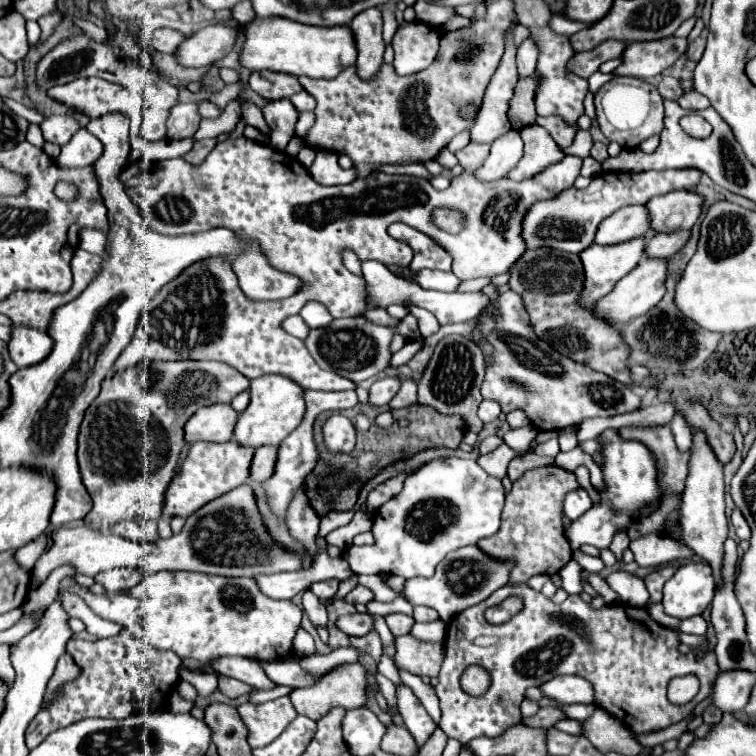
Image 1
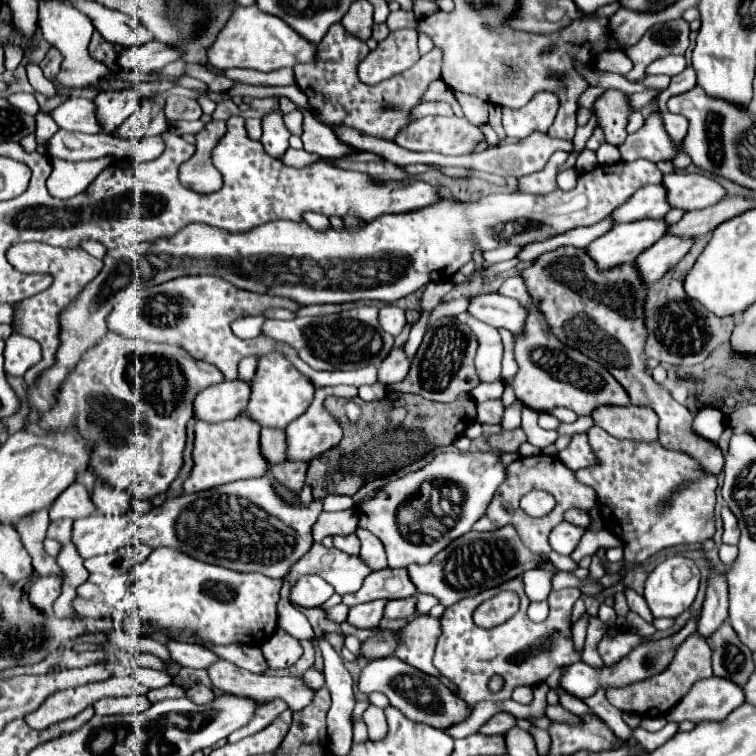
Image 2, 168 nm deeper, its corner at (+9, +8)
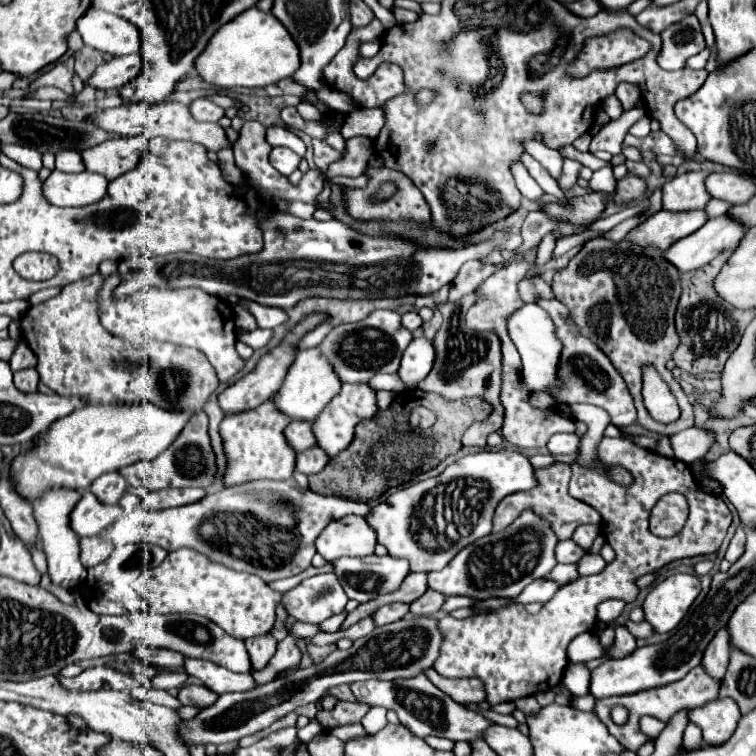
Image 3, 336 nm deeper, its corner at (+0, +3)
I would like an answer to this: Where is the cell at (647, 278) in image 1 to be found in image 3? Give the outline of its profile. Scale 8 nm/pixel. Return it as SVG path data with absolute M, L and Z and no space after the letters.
M728 214L710 218L700 230L674 242L664 256L680 272L690 272L708 264L722 250L734 250L736 244L740 244L744 232L744 224L732 220Z

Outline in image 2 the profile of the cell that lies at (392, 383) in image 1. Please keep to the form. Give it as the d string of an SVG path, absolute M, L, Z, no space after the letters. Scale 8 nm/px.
M391 349L391 353L381 361L379 365L379 373L377 373L377 381L383 385L393 385L405 379L409 371L409 359L405 357L403 349Z

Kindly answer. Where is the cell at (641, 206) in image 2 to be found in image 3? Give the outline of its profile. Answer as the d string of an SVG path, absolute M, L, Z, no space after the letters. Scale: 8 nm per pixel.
M696 170L682 176L674 176L664 184L664 210L682 212L682 210L700 210L708 204L710 196L704 188L704 180L710 172Z

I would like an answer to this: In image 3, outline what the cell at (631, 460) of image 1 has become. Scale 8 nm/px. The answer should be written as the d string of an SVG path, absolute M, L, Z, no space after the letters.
M560 540L556 546L556 562L560 564L576 564L584 554L586 552L572 540Z

